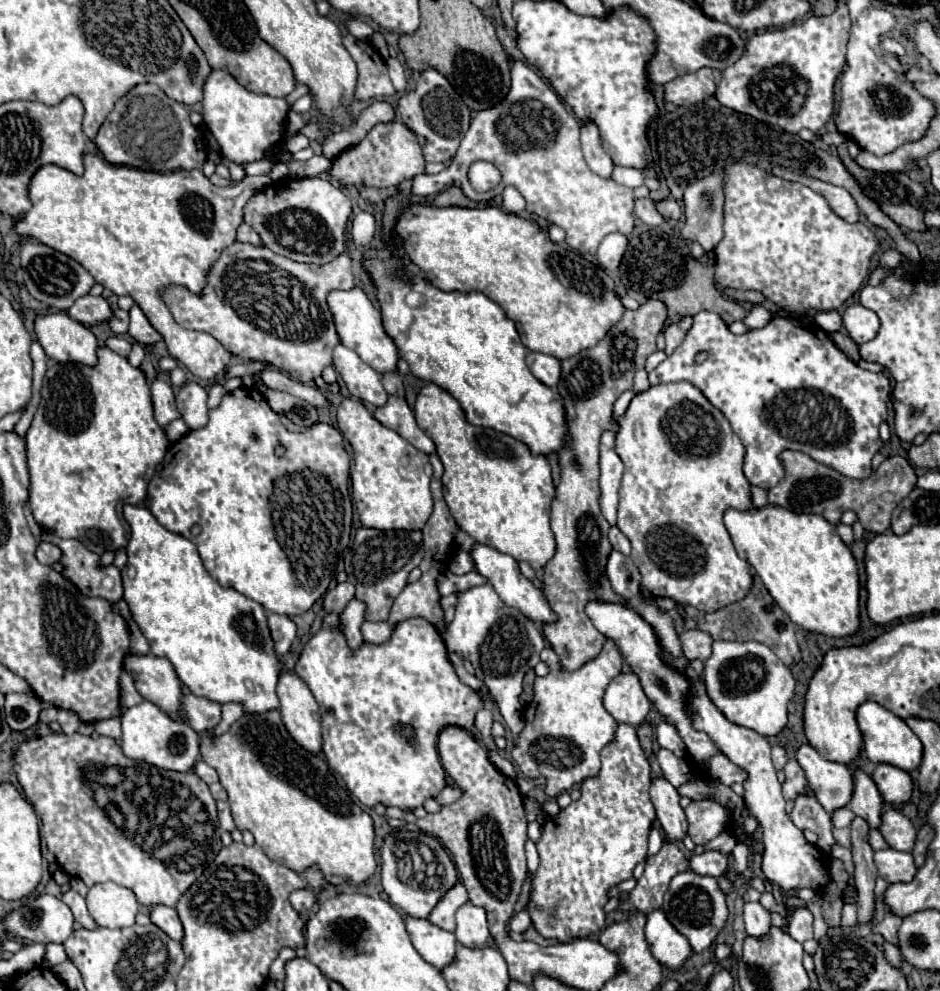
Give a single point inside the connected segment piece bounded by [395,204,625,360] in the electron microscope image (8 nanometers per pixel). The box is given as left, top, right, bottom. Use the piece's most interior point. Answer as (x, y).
(562, 304)

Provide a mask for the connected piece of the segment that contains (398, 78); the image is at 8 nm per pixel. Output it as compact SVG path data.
M389 58L387 60L387 68L389 68L389 76L391 76L391 82L395 86L397 92L403 92L405 86L407 86L407 80L405 80L405 72L403 72L403 66L397 58Z

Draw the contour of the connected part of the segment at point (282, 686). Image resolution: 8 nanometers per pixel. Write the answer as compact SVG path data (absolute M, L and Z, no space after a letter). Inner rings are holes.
M283 672L277 684L277 696L281 702L279 712L291 738L301 748L307 748L307 752L319 754L323 748L319 704L315 704L307 684L293 672Z

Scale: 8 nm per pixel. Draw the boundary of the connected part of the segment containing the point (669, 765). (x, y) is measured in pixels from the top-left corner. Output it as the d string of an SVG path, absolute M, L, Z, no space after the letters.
M659 748L661 752L657 752L657 762L661 766L661 772L663 776L673 784L673 786L681 786L689 780L689 764L683 760L683 758L677 758L673 752L665 750L665 748Z

